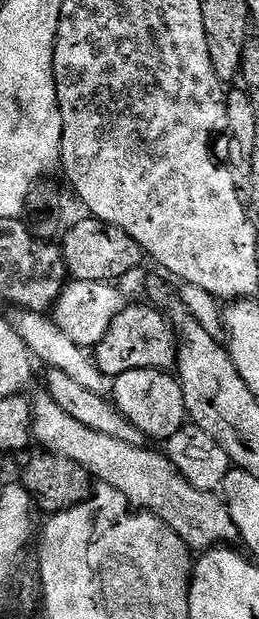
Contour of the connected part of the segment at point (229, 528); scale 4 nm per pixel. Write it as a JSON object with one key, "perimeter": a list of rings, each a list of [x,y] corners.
{"perimeter":[[[45,393],[33,403],[31,437],[36,444],[40,443],[38,446],[44,452],[75,461],[86,469],[92,480],[117,489],[117,493],[129,500],[132,508],[147,511],[165,521],[165,525],[169,525],[169,529],[173,529],[192,552],[210,551],[220,545],[234,544],[239,539],[237,525],[233,525],[233,517],[229,517],[229,509],[222,498],[216,492],[193,487],[166,454],[147,451],[146,446],[134,447],[125,441],[117,441],[117,437],[105,437],[105,433],[89,429],[89,425],[81,425],[77,417],[69,417],[69,413]]]}

